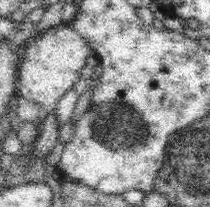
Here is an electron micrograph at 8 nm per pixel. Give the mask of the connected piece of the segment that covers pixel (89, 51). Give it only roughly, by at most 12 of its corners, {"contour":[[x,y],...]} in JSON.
{"contour":[[68,23],[34,35],[16,96],[49,116],[95,51]]}

